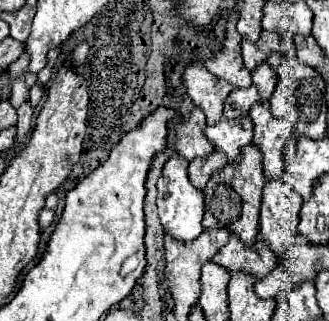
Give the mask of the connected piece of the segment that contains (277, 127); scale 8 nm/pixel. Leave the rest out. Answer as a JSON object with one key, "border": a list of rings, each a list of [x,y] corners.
{"border":[[[258,102],[250,108],[250,118],[254,122],[254,144],[264,156],[266,178],[278,178],[284,172],[282,148],[292,142],[292,124],[286,118],[274,118],[268,102]]]}

